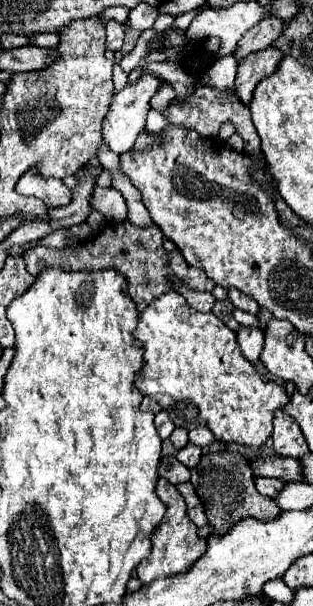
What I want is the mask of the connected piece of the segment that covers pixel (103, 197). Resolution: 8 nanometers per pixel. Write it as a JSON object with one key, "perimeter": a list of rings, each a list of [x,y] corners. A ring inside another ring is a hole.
{"perimeter":[[[95,185],[93,197],[89,199],[91,209],[103,213],[106,221],[125,221],[127,219],[127,206],[124,197],[112,187],[99,187]]]}

